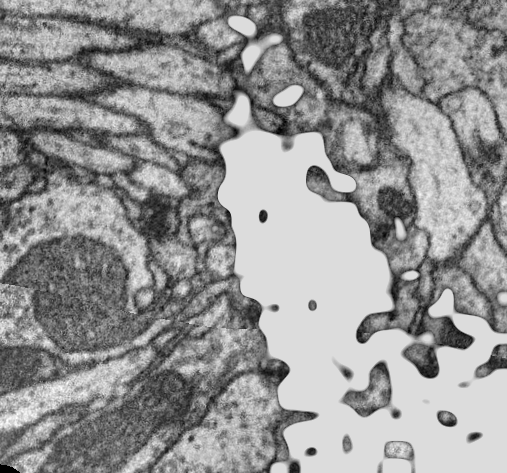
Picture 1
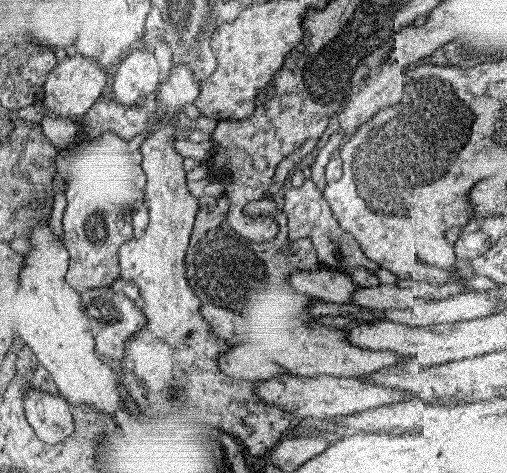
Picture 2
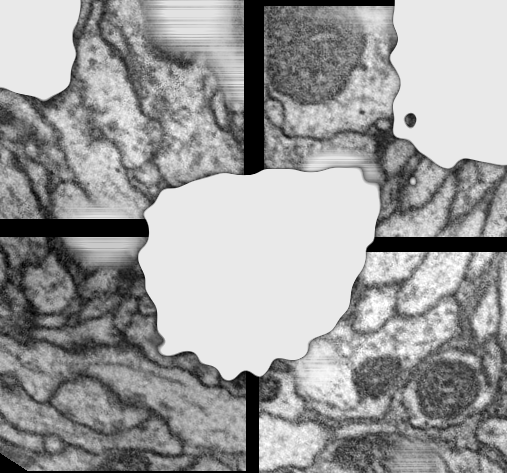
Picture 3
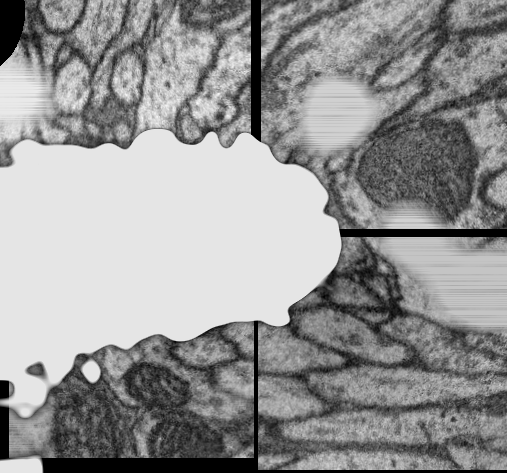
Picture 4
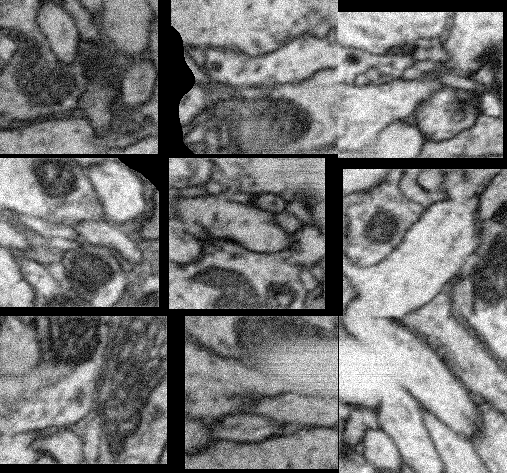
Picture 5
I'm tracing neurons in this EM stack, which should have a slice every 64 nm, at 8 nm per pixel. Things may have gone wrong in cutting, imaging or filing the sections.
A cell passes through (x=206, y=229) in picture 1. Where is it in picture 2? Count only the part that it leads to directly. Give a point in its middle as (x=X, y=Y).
(x=309, y=216)

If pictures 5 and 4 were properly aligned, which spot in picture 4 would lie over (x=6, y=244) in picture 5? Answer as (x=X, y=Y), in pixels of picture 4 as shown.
(x=265, y=422)

